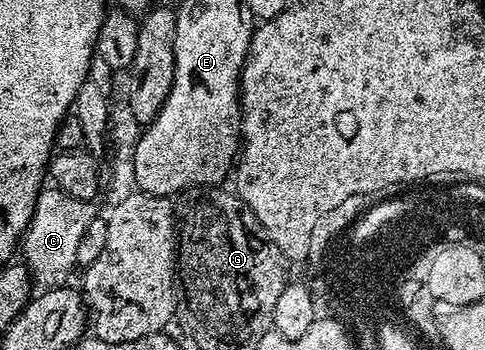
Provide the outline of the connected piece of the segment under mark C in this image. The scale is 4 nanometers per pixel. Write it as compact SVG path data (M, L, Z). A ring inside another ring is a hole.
M44 188L37 195L36 209L28 229L19 244L20 254L30 271L33 281L44 288L64 286L69 275L76 270L76 248L87 225L97 217L96 204L90 200L73 198L60 188Z

